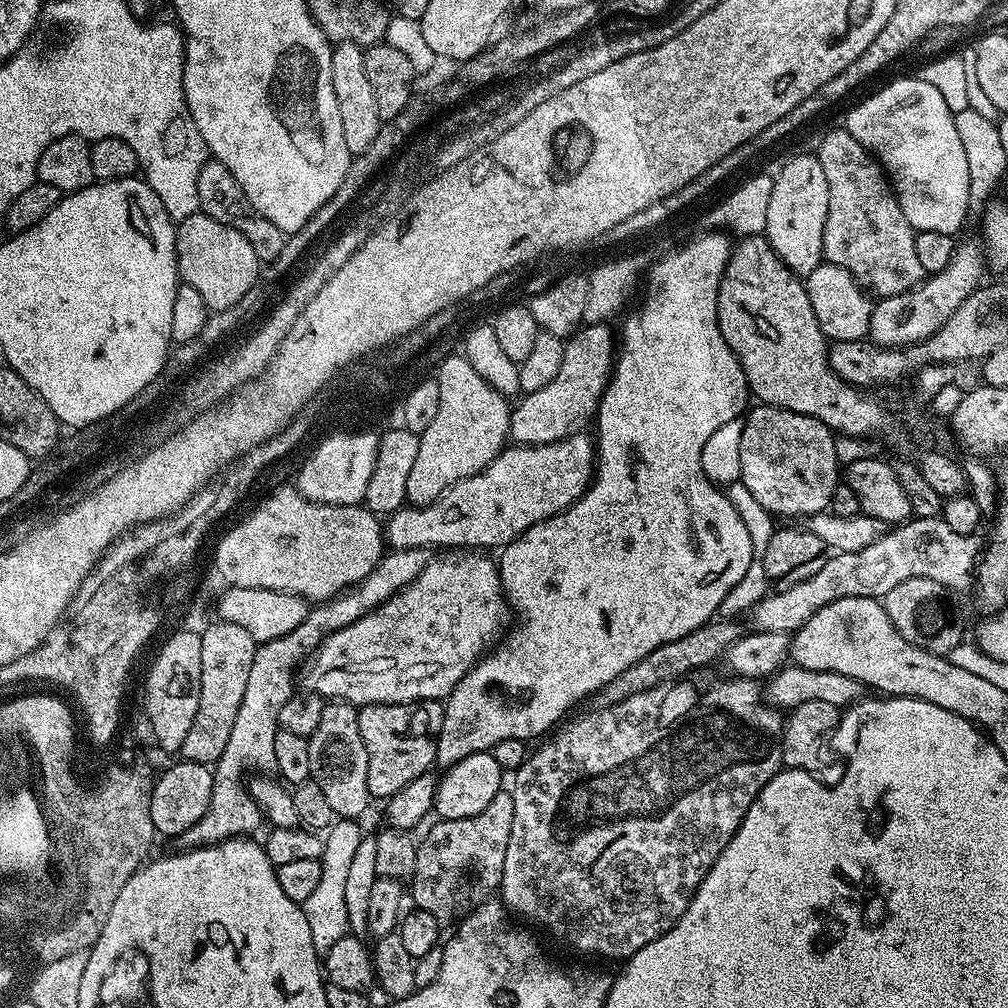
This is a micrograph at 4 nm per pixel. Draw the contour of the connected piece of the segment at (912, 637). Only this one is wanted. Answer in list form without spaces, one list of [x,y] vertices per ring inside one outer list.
[[[906,578],[890,590],[890,594],[882,597],[882,603],[890,622],[910,642],[919,648],[930,650],[939,656],[947,656],[954,646],[964,639],[964,628],[960,625],[960,616],[956,613],[953,593],[942,582],[934,582],[930,578]]]

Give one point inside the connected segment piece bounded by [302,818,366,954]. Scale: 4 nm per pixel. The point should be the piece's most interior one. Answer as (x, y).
(326, 908)

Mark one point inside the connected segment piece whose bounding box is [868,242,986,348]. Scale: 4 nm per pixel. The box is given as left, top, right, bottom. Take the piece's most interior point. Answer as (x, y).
(898, 321)

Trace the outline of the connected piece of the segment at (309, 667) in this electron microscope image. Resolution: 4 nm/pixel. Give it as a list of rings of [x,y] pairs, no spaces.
[[[484,554],[457,556],[460,556],[457,560],[433,559],[424,567],[422,574],[418,574],[413,584],[403,588],[394,598],[390,598],[370,614],[358,618],[358,622],[323,637],[319,648],[308,657],[299,673],[299,683],[300,680],[304,683],[303,691],[325,697],[332,702],[357,706],[412,706],[417,702],[443,701],[447,698],[454,686],[458,686],[461,678],[482,659],[486,650],[497,643],[496,635],[504,624],[504,612],[506,616],[506,601],[504,587],[500,585],[499,567],[493,561],[491,564]]]

